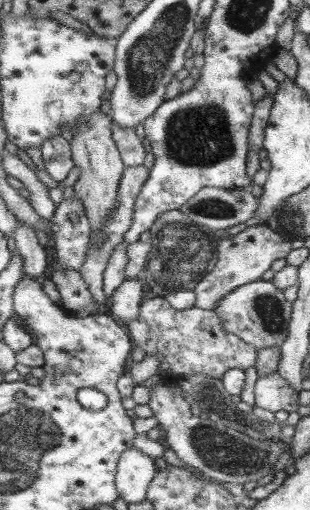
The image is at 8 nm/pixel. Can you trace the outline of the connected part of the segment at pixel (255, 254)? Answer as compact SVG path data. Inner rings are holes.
M262 224L247 227L232 239L226 237L219 242L216 268L194 289L197 295L196 306L207 310L216 309L222 299L235 289L262 280L262 274L272 269L278 259L286 259L292 250L290 241Z

